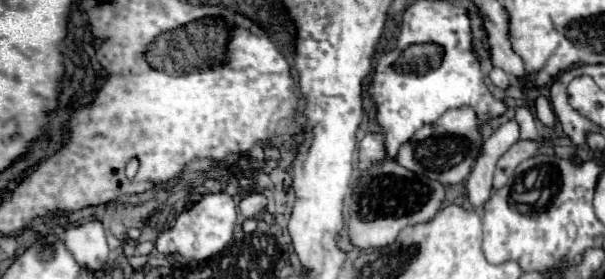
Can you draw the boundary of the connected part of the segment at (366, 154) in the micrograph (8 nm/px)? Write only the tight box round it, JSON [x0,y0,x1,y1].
[359,133,385,169]

